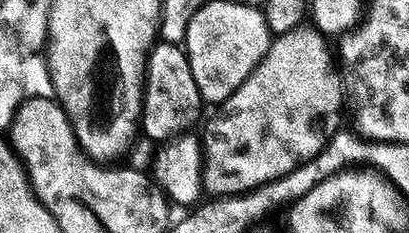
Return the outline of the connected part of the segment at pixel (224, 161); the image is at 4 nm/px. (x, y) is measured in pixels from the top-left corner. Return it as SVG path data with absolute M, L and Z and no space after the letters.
M307 23L288 33L278 34L272 40L266 59L237 91L233 91L233 95L229 95L229 99L221 102L219 114L201 135L203 185L208 194L218 197L245 193L285 176L325 148L327 140L340 128L339 116L345 113L343 79L333 60L332 50L331 53L327 50L327 41L324 34Z

